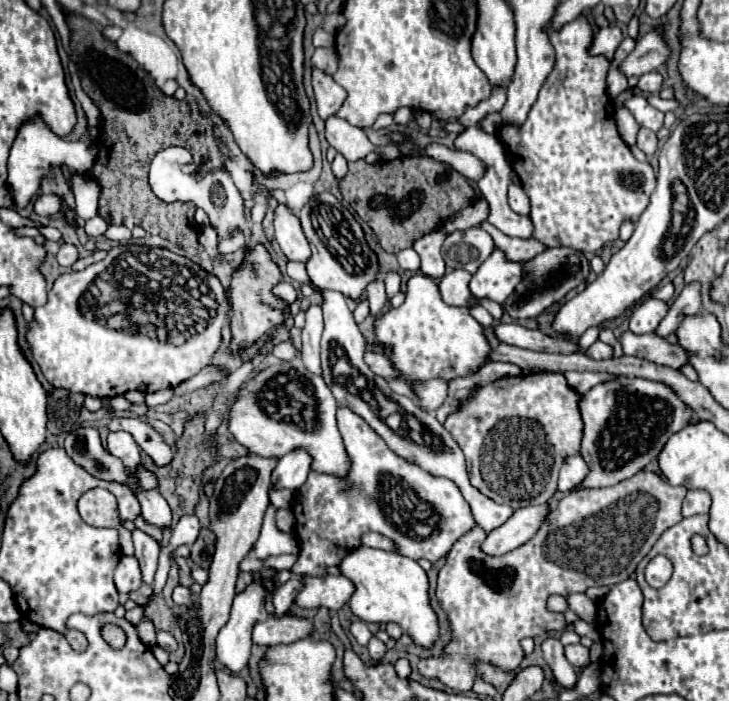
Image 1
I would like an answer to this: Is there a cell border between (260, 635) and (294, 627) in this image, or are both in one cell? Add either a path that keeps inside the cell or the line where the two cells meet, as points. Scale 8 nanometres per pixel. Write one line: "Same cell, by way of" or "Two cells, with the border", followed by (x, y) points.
Same cell, by way of (274, 635)

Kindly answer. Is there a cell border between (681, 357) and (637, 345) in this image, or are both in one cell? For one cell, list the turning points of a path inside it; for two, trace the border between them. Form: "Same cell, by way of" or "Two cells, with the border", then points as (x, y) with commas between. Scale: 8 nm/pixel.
Same cell, by way of (660, 354)

